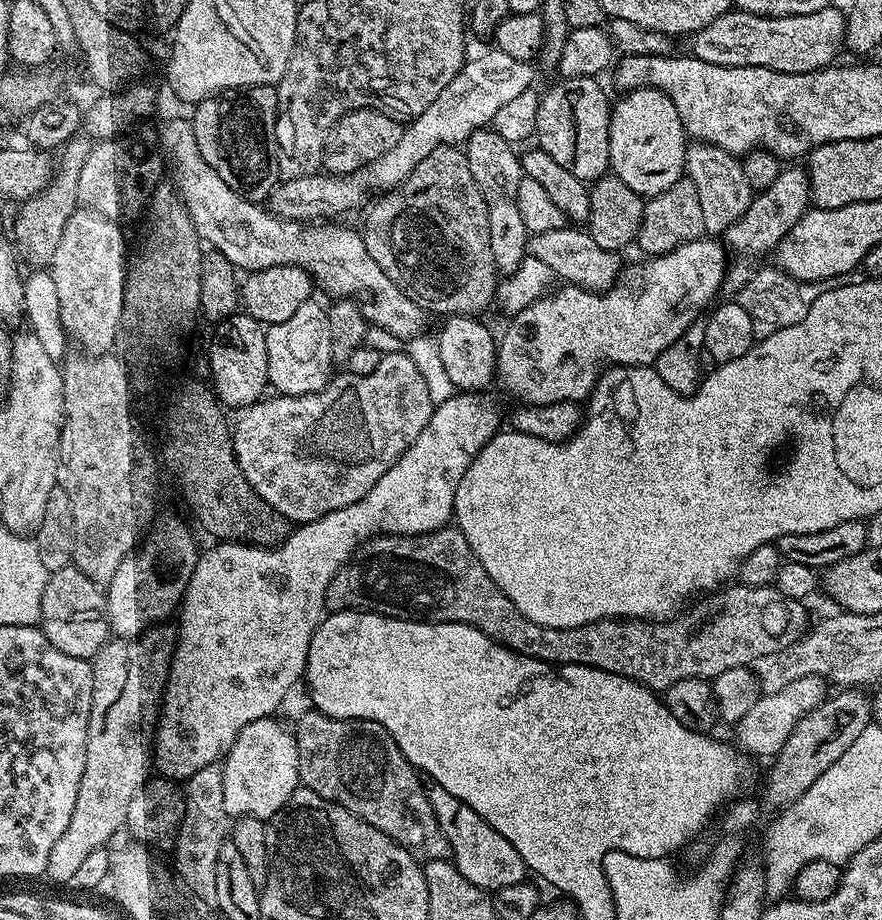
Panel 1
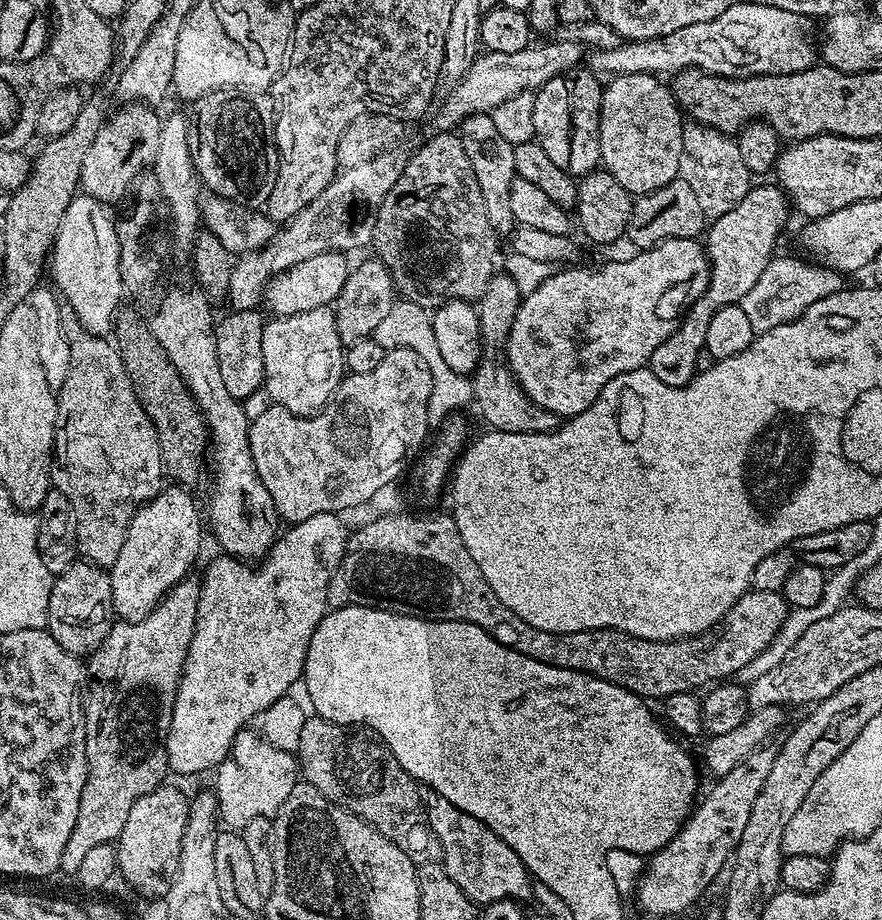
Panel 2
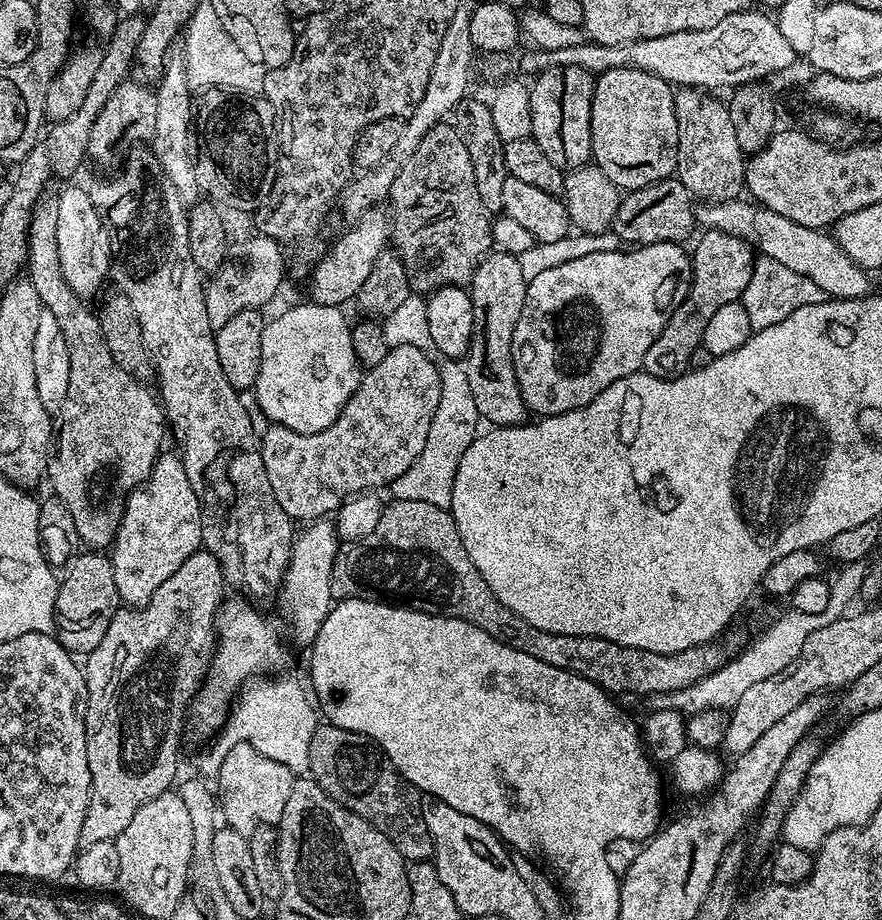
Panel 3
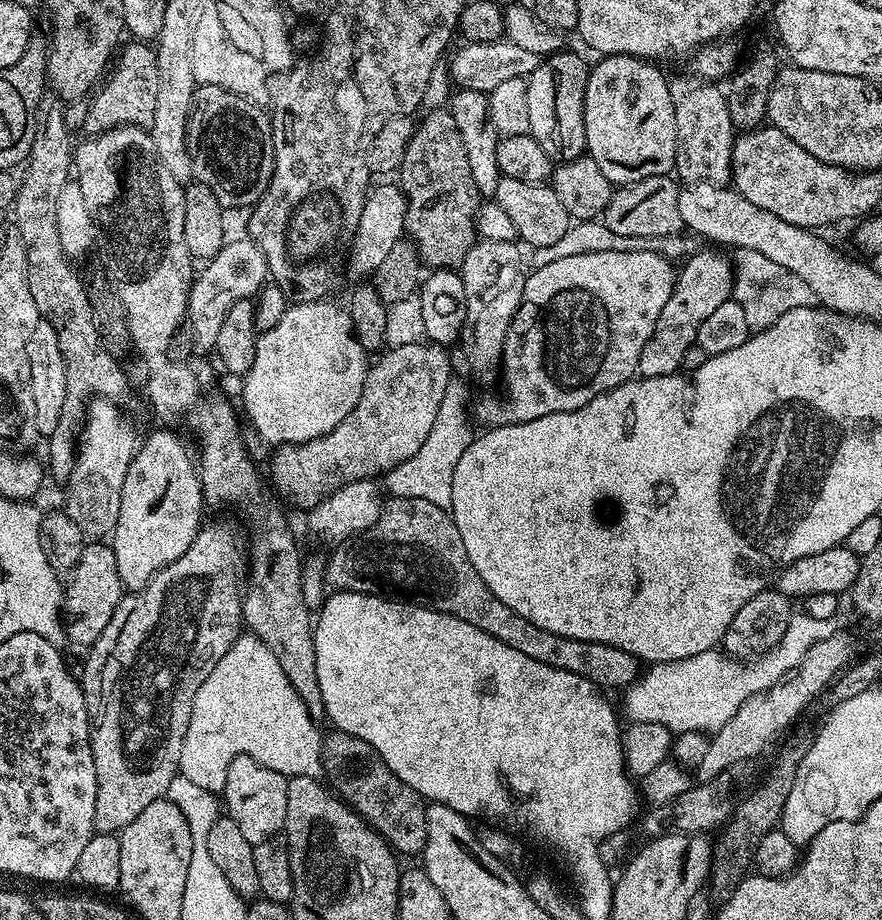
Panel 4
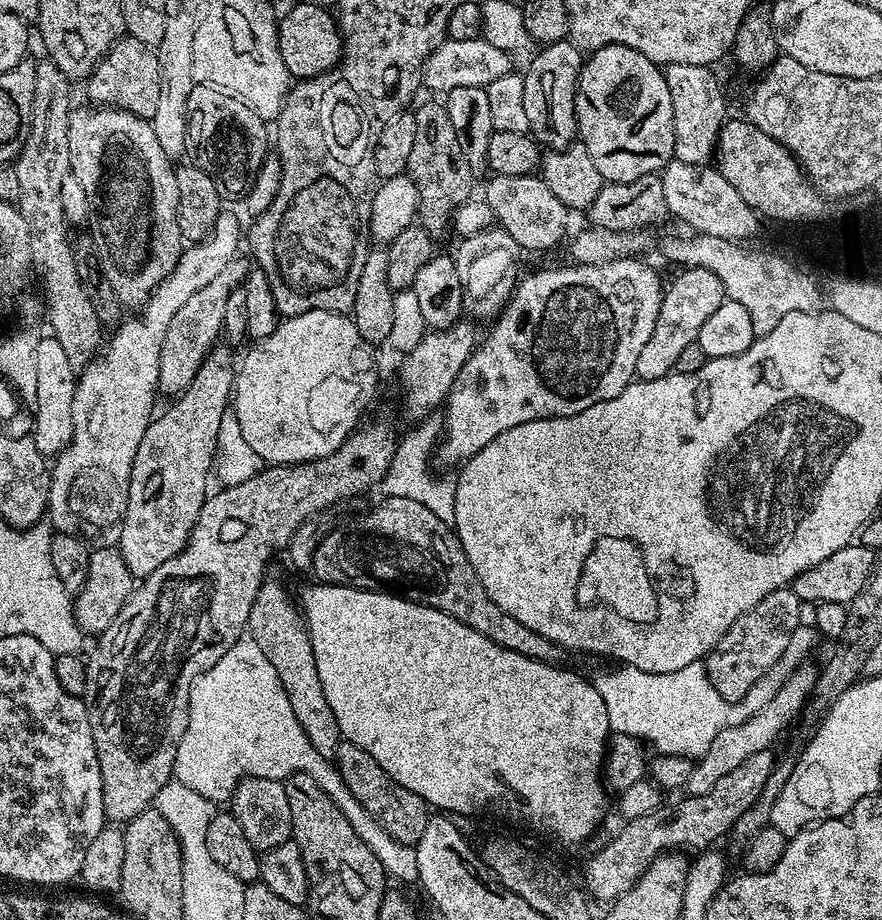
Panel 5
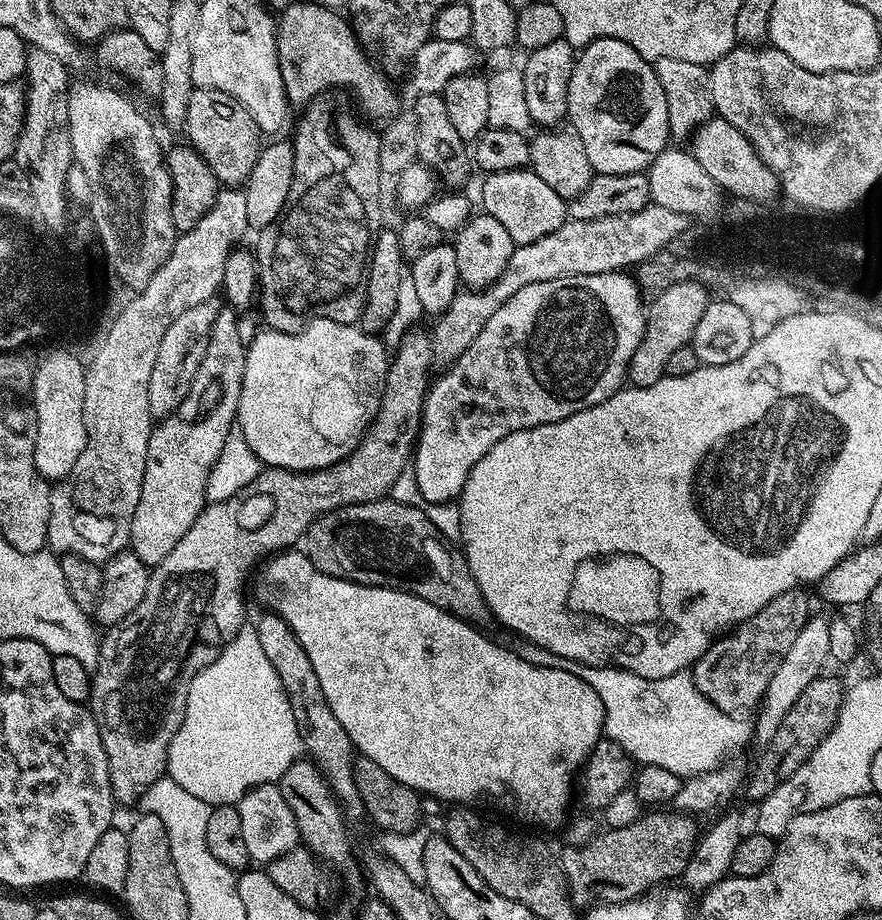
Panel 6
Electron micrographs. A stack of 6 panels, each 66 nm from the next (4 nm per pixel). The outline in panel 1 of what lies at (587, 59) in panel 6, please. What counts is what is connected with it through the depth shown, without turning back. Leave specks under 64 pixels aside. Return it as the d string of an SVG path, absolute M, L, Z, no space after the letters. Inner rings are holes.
M634 88L623 93L620 101L611 105L610 162L611 175L617 176L634 194L651 198L670 190L674 182L685 179L684 159L689 137L678 118L674 102L657 88Z

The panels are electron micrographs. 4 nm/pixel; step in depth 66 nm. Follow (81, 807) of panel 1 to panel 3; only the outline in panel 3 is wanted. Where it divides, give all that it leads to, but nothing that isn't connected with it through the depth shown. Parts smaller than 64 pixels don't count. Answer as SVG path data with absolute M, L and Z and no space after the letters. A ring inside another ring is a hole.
M198 550L190 558L186 558L186 562L182 562L182 566L178 566L178 570L174 570L174 574L170 574L170 578L166 578L166 582L162 582L162 586L158 586L158 590L154 590L154 594L145 604L124 606L117 610L110 626L106 626L106 634L102 634L102 642L98 642L98 646L94 646L94 650L87 653L85 660L88 661L83 661L82 667L88 691L84 721L86 722L86 758L90 762L90 786L92 789L90 790L90 802L86 806L86 818L82 821L81 840L91 842L115 840L118 834L122 834L122 830L126 830L130 818L134 818L134 814L138 814L138 810L143 804L150 802L150 798L158 798L158 794L169 791L177 783L176 767L180 764L180 735L184 732L184 724L186 728L186 709L191 705L207 675L208 666L212 663L212 654L216 643L216 618L226 596L224 584L226 585L224 569L221 568L216 555L207 550Z

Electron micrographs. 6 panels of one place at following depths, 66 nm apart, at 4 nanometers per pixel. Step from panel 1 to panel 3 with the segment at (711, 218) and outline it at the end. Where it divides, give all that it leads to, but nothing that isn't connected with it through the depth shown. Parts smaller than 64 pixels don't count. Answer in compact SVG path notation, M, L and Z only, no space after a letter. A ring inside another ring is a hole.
M680 86L674 92L674 118L678 118L678 162L674 173L675 179L686 186L693 197L704 202L723 202L737 199L745 191L744 166L746 155L739 148L734 125L730 122L728 105L723 99L715 100L715 95L691 86Z

